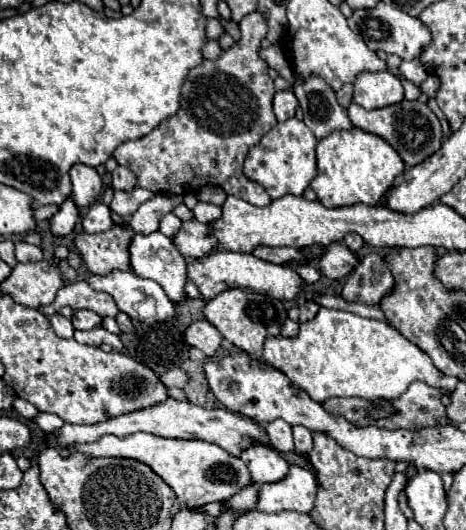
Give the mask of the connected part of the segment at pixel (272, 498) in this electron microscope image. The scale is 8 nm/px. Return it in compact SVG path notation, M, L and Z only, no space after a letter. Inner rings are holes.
M291 465L289 475L277 483L265 483L259 487L257 509L263 513L299 511L309 513L317 495L315 475L303 467Z

